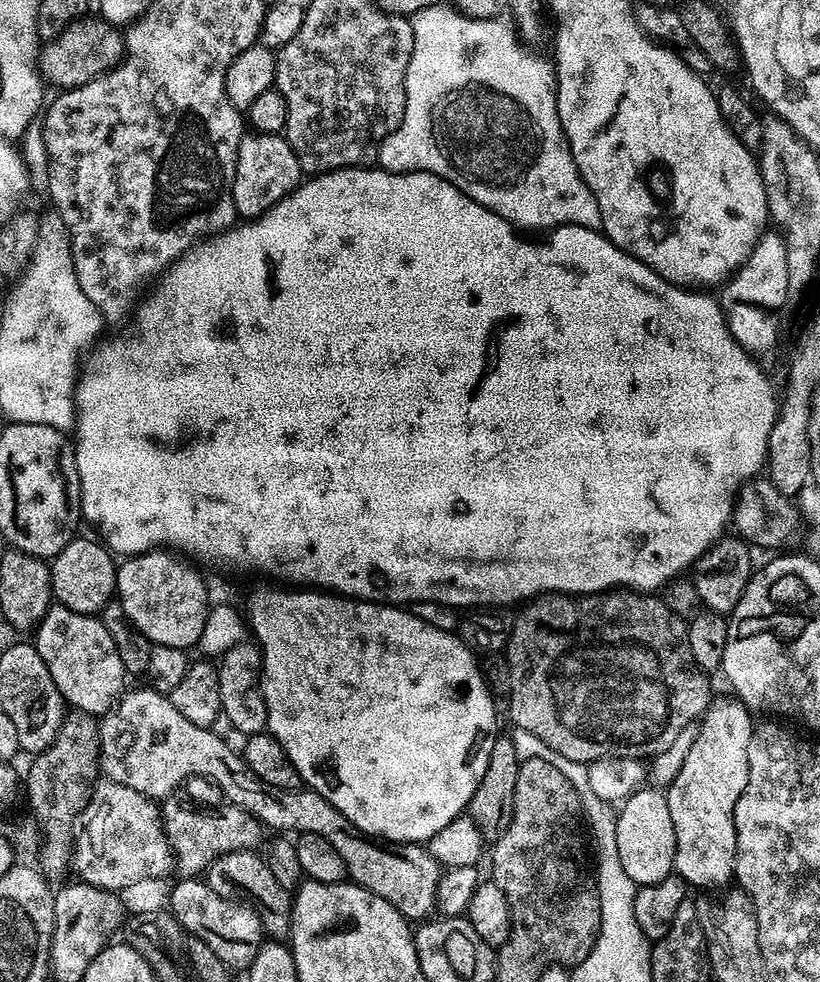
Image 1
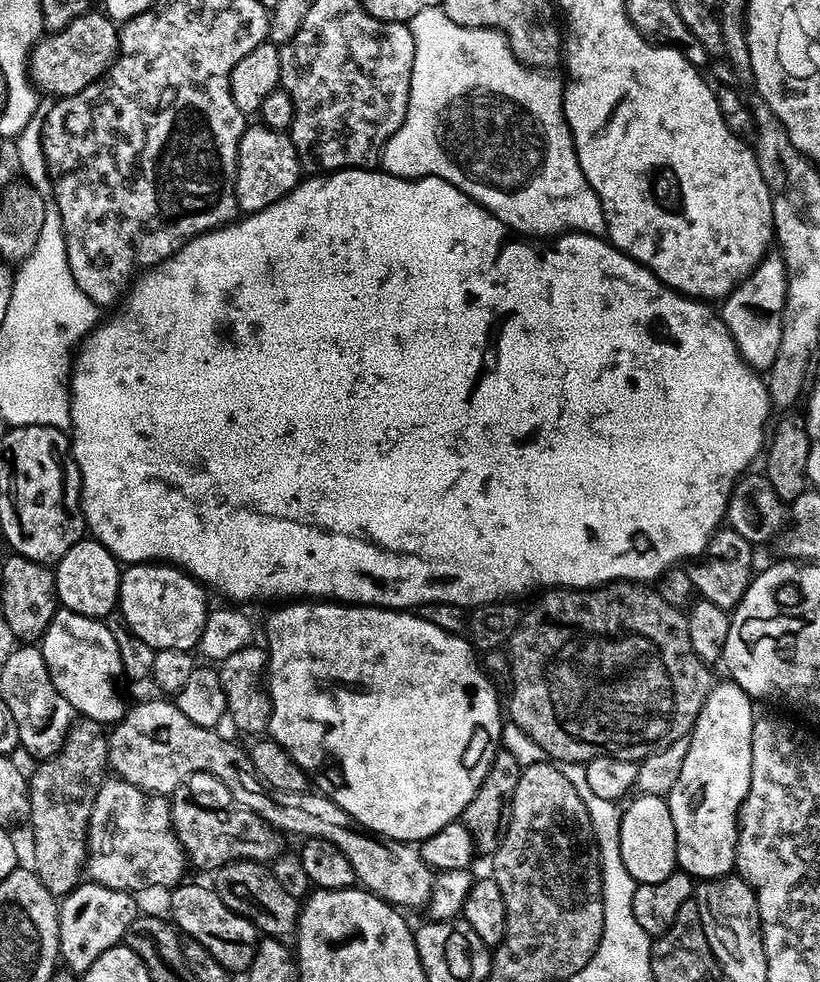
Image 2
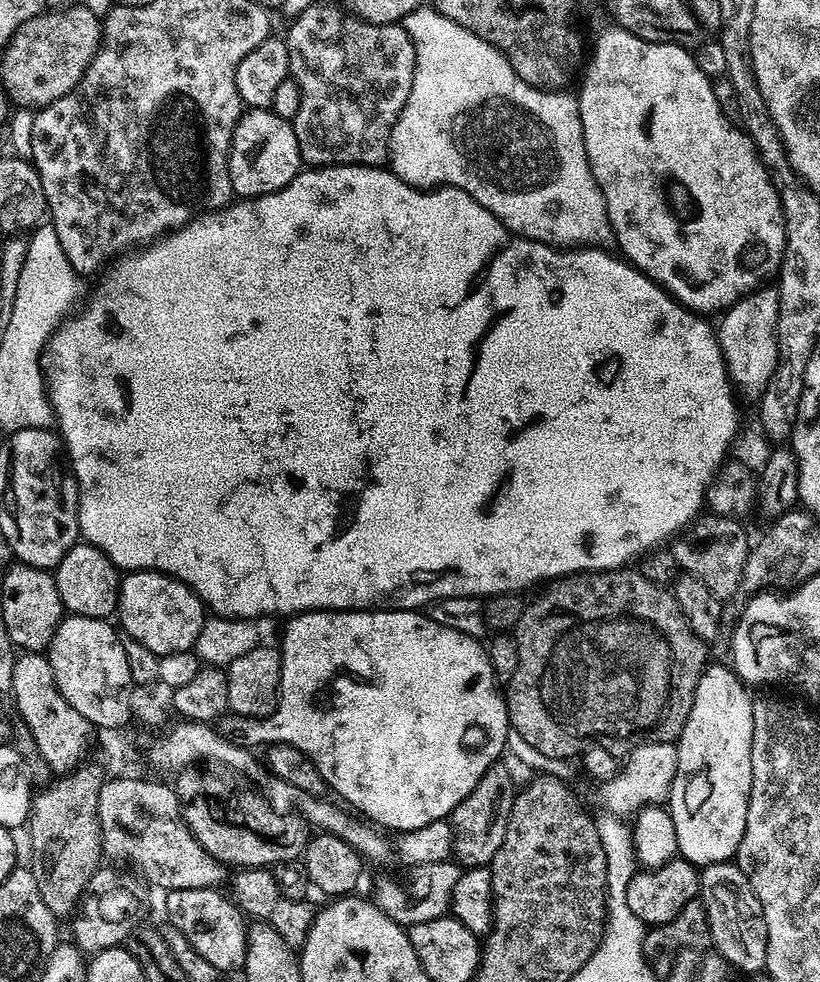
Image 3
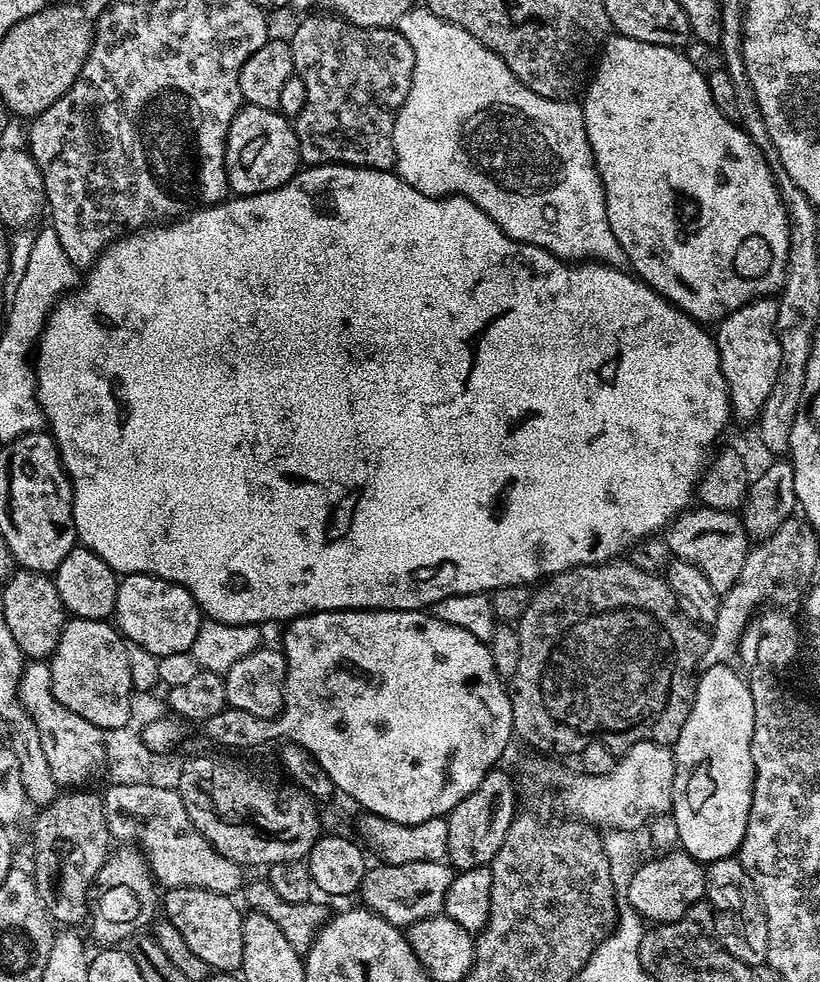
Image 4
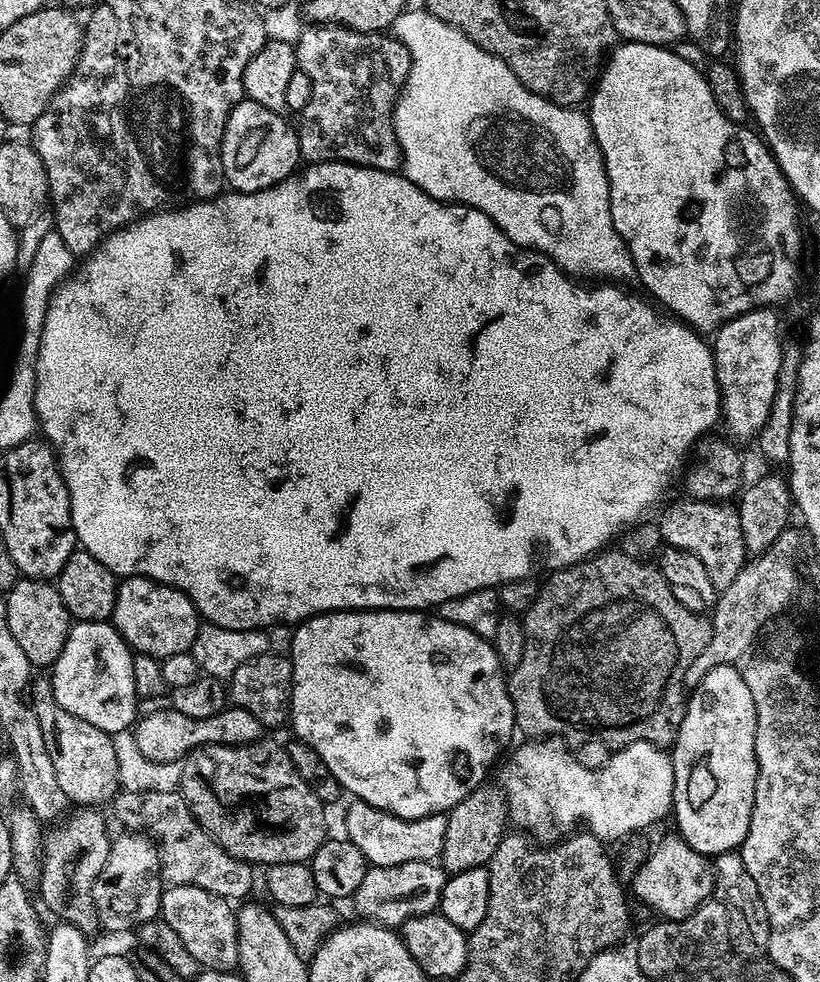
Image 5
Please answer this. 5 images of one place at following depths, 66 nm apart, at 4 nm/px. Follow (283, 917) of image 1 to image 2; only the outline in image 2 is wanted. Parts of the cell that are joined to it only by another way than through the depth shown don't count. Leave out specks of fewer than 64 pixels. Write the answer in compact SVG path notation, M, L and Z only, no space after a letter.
M231 860L215 869L214 891L230 910L245 916L265 937L292 946L296 942L296 927L300 925L301 901L295 900L286 891L278 878L274 878L271 867L258 860Z

